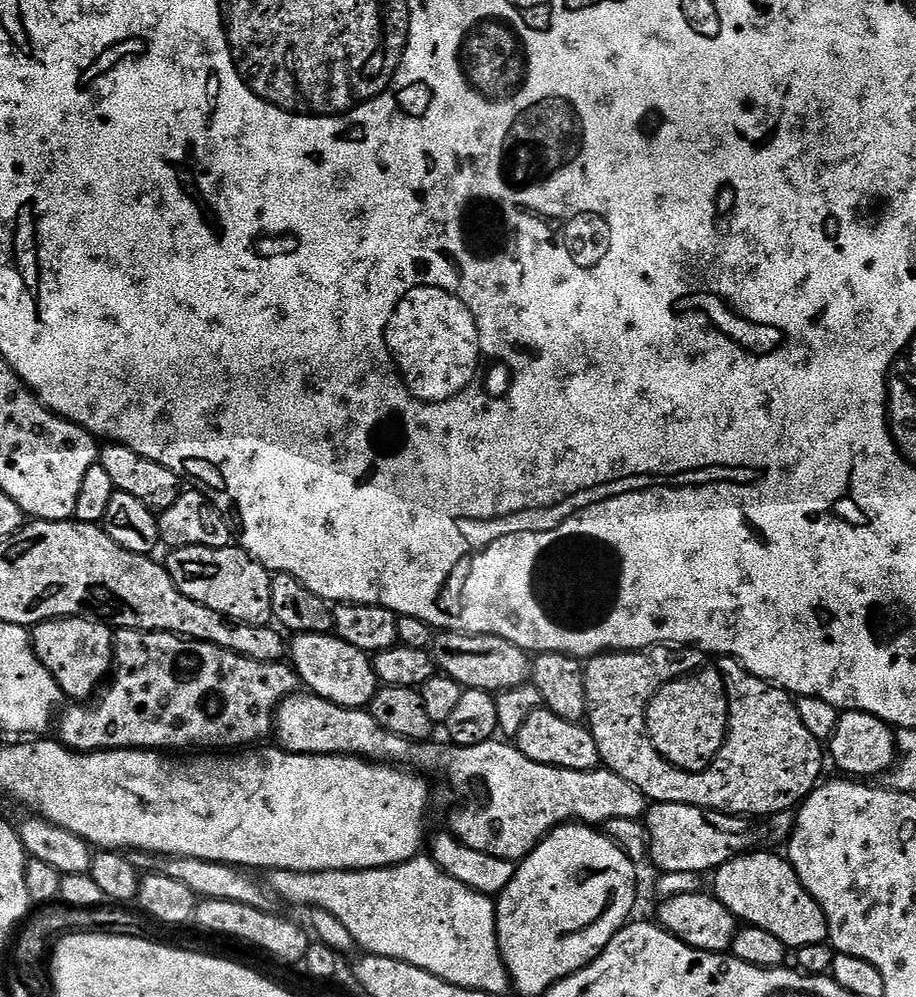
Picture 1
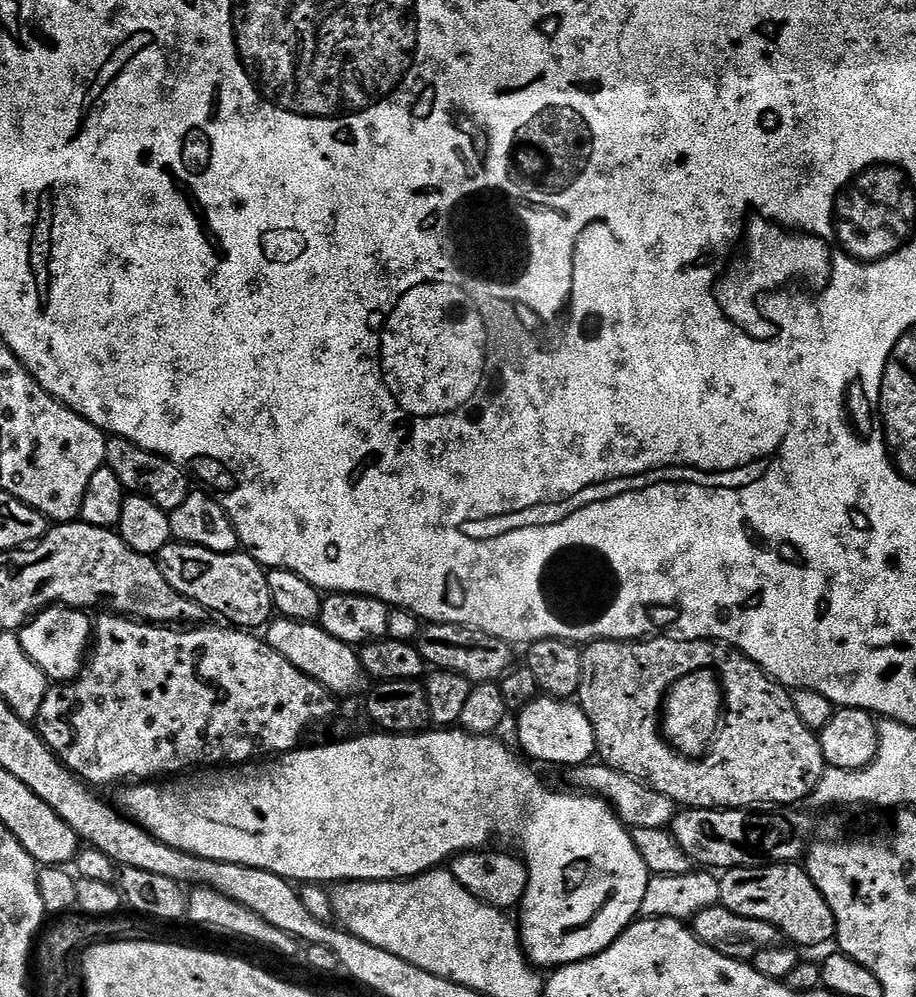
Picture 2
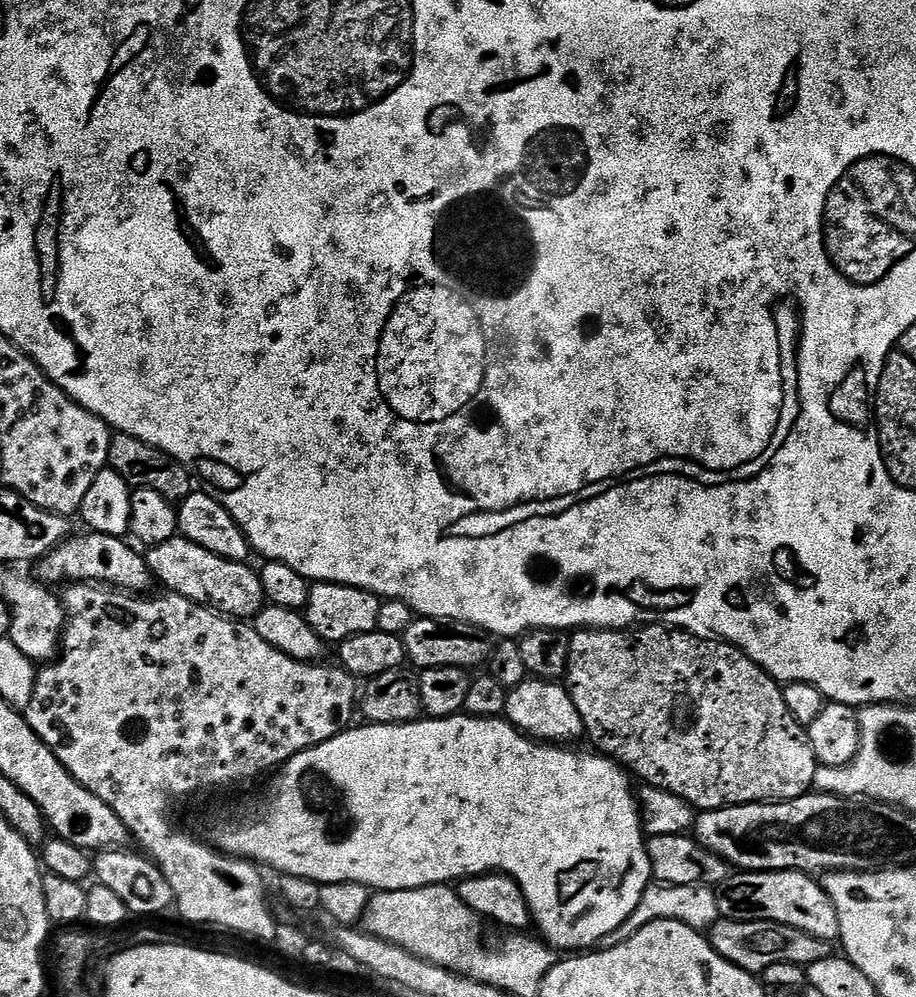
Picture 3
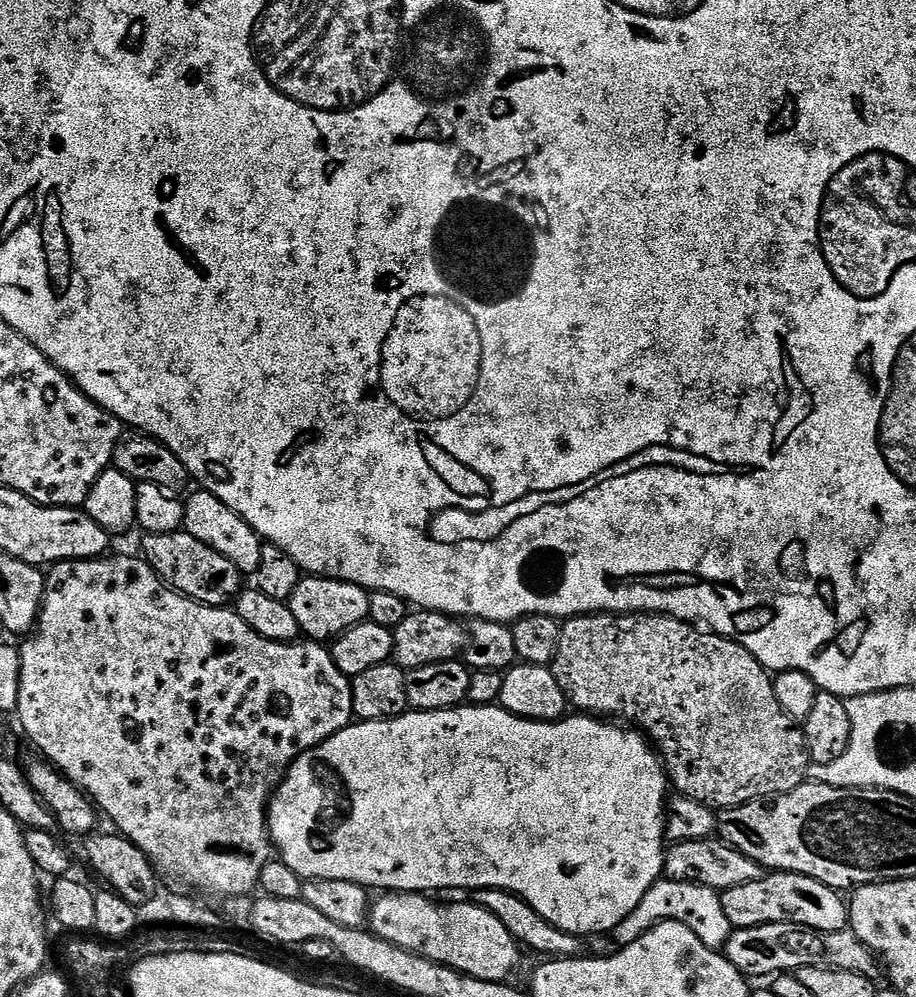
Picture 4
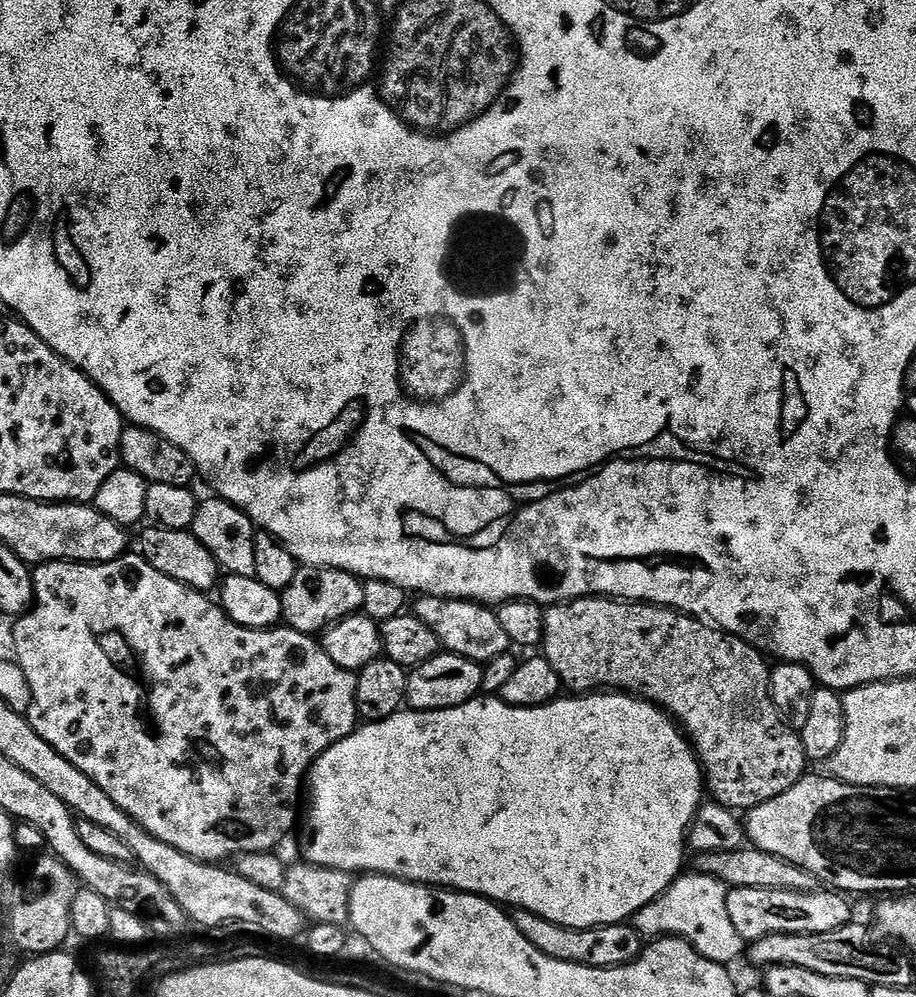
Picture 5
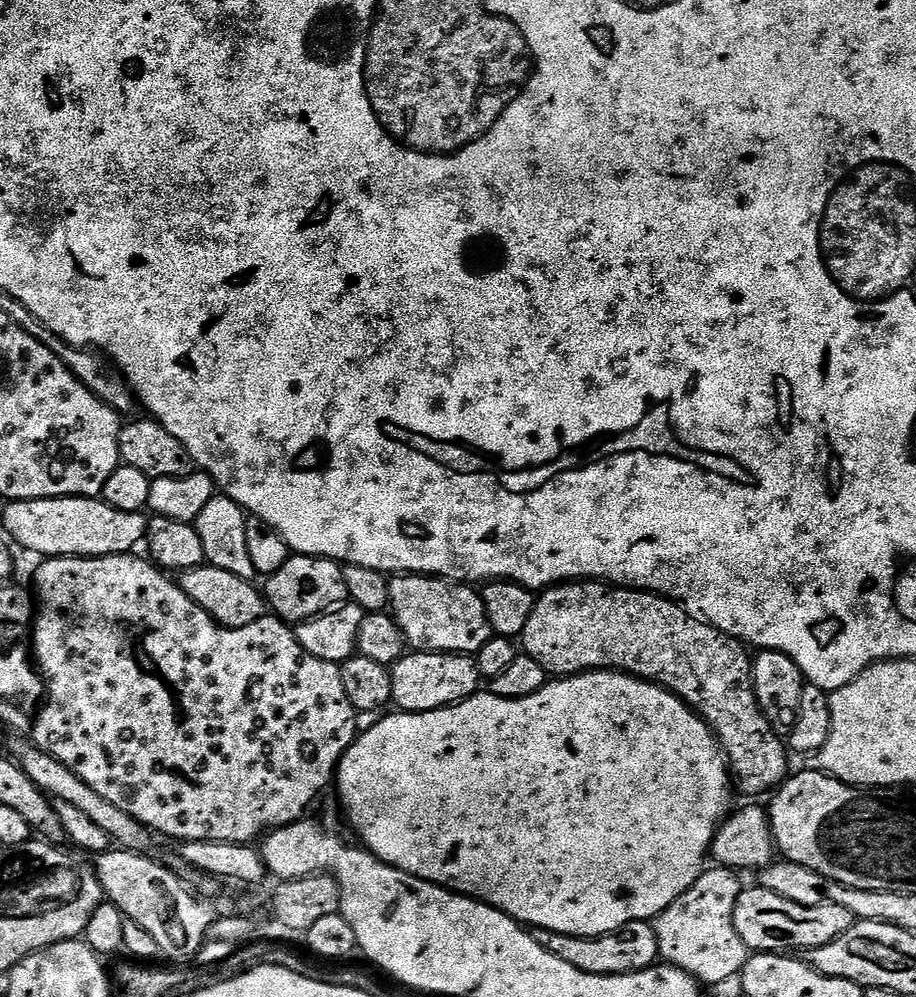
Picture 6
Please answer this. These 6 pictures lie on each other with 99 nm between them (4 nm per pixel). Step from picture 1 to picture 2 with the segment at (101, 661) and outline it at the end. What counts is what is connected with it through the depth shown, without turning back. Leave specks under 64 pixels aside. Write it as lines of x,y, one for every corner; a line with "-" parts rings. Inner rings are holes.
57,606
37,612
19,629
22,650
52,682
67,682
79,677
94,639
94,620
87,611

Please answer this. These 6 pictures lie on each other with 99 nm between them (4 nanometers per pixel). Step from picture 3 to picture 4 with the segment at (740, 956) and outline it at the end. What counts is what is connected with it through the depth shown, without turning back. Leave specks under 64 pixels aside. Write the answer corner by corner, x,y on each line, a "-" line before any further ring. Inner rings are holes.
763,924
749,928
737,928
724,943
723,955
746,978
781,974
796,974
802,968
822,970
846,970
850,974
862,974
879,981
882,965
877,956
848,928
842,930
814,930
797,924

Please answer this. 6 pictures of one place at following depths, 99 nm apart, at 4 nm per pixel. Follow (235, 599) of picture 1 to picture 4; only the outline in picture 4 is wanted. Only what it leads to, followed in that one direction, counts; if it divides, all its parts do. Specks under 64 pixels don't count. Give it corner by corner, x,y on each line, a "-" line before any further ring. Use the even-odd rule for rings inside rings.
186,531
170,534
145,535
140,544
139,555
156,571
157,576
175,592
181,592
200,604
209,604
211,608
223,608
231,605
242,591
242,574
230,558
222,558
218,550
210,550
198,538

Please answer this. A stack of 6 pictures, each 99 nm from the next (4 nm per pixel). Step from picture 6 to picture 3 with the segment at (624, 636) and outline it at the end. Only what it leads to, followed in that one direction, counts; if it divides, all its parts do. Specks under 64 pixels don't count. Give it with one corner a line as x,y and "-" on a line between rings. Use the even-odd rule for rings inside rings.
663,623
633,626
627,630
581,628
571,633
568,646
570,648
568,671
564,673
562,680
568,689
570,698
574,698
574,706
578,706
578,714
582,714
587,739
592,739
597,744
595,747
603,755
612,757
637,781
638,779
644,780
640,782
647,787
670,790
670,794
678,794
678,798
682,798
696,810
729,808
735,804
762,804
793,800
799,796
807,796
813,791
814,774
818,765
814,758
814,750
808,741
805,725
794,722
794,714
786,710
783,687
773,680
763,668
758,667
741,648
736,648
733,644
719,638
705,638
687,630
673,630

